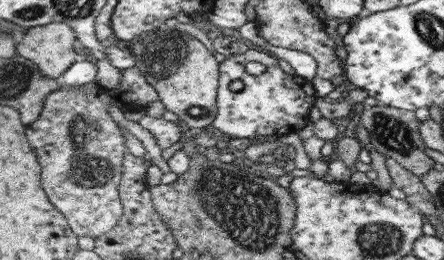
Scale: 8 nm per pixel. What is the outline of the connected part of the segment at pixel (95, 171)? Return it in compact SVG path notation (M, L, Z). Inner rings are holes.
M135 65L119 71L121 80L113 89L95 86L86 94L60 84L59 89L44 98L42 109L36 120L25 128L29 146L35 152L37 162L41 166L41 188L54 209L66 218L69 228L77 237L89 236L96 239L100 234L108 233L117 224L122 213L117 185L121 178L121 160L129 152L124 146L125 141L122 134L117 130L116 124L106 110L111 105L115 105L119 110L129 109L144 112L147 103L154 99L154 89L141 77L139 69ZM79 120L86 124L88 135L85 138L77 137L73 130L75 122Z

